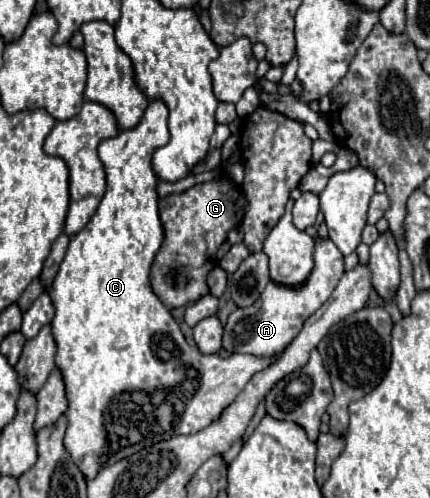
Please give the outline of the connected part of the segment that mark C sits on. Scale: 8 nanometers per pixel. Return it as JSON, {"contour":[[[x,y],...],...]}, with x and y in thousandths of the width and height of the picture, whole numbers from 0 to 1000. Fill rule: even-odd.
{"contour":[[[353,203],[321,255],[279,263],[270,275],[233,287],[228,311],[247,343],[247,388],[195,464],[163,480],[153,516],[140,528],[112,588],[130,620],[116,649],[135,697],[130,737],[144,749],[158,801],[158,821],[149,829],[158,845],[149,902],[177,938],[186,938],[200,966],[219,962],[233,938],[293,922],[353,890],[372,890],[405,873],[442,873],[484,857],[512,837],[516,821],[549,801],[591,749],[647,721],[591,713],[535,713],[530,721],[516,721],[507,713],[460,709],[456,697],[433,689],[395,624],[353,588],[344,548],[381,480],[367,436],[367,359],[353,343],[353,311],[367,295],[386,291],[391,279],[391,219],[377,203]]]}

